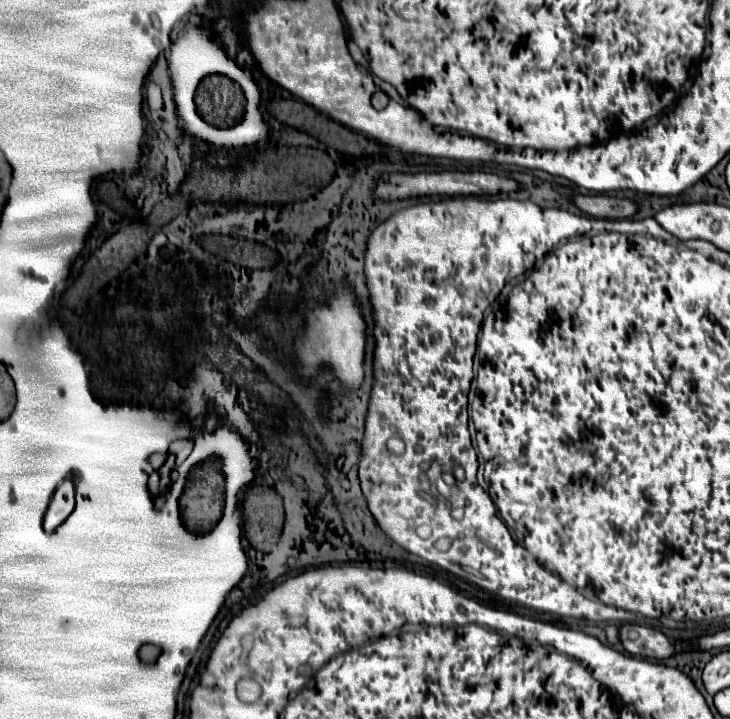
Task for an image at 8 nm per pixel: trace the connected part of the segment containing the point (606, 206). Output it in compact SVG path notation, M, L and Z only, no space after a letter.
M574 196L572 204L588 216L594 218L630 218L636 212L636 204L626 198L610 198L610 196Z

